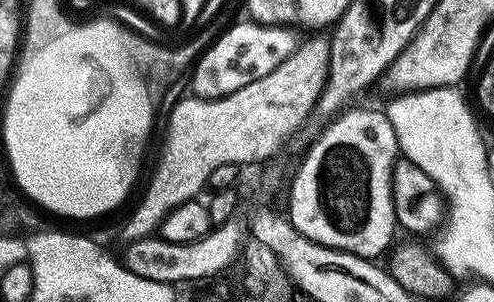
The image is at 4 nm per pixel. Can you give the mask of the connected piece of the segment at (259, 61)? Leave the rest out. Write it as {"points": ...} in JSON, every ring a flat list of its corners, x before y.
{"points":[[244,19,241,25,232,25,225,33,221,32,206,50,199,56,194,68,191,70,192,77,191,92,198,97,229,97,234,91,246,87,246,83,254,83,262,79,262,75,270,75,274,67,285,61,292,52,297,49,298,39,291,28,288,27,269,27,267,25,258,25,251,19]]}

